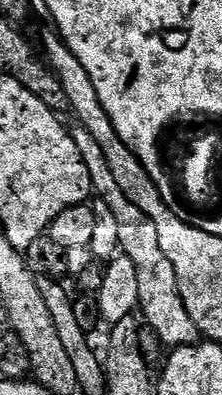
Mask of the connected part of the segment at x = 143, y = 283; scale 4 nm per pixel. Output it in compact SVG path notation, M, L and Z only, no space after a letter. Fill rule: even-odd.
M154 236L133 239L129 257L133 259L137 268L138 309L141 314L143 310L142 317L145 319L146 325L151 326L168 347L174 348L194 343L197 338L195 325L179 295L174 266L170 263L169 257L163 253L158 240Z

